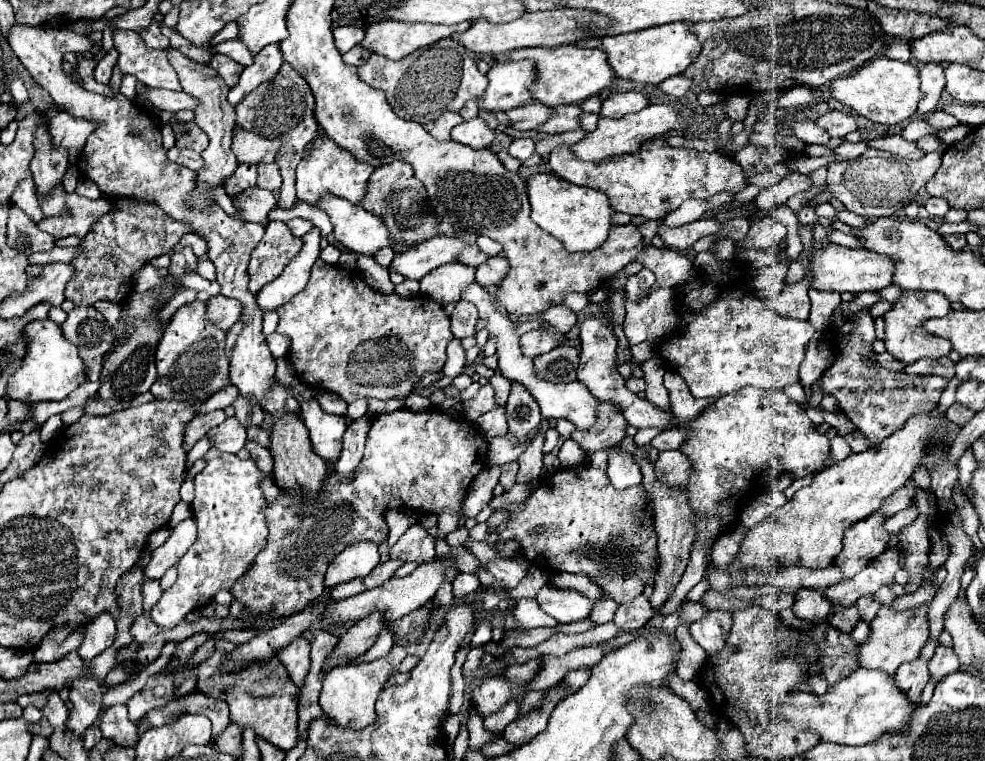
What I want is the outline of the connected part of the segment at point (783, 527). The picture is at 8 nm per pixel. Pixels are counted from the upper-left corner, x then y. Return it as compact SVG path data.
M936 409L930 413L914 415L898 433L892 433L886 441L870 447L864 453L852 453L844 461L826 467L816 473L808 487L802 487L794 497L778 507L772 515L748 529L740 545L738 557L728 565L728 573L742 573L744 569L758 569L760 573L772 573L778 567L830 567L834 557L842 551L844 531L860 519L866 519L882 499L900 489L922 463L926 455L924 441L930 439L932 429L944 419Z

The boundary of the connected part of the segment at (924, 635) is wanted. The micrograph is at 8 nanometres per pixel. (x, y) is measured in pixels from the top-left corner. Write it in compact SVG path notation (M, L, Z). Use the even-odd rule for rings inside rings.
M888 605L880 607L878 615L870 623L868 639L858 647L858 663L864 669L880 669L888 675L896 675L896 669L902 663L914 661L920 655L920 649L928 641L928 621L926 621L928 605L920 605L908 611L892 611Z

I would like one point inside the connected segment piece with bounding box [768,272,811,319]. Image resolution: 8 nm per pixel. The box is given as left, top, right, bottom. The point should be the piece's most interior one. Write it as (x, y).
(794, 302)

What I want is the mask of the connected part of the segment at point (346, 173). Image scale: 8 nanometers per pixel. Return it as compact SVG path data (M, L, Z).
M318 137L318 139L312 141L310 155L304 157L300 161L300 165L296 167L298 199L306 201L308 205L316 205L320 201L320 197L330 191L330 193L334 193L338 197L344 197L344 199L352 201L354 205L360 205L362 197L366 195L368 179L370 179L372 171L374 171L374 167L370 163L360 163L346 149L336 145L332 139Z

